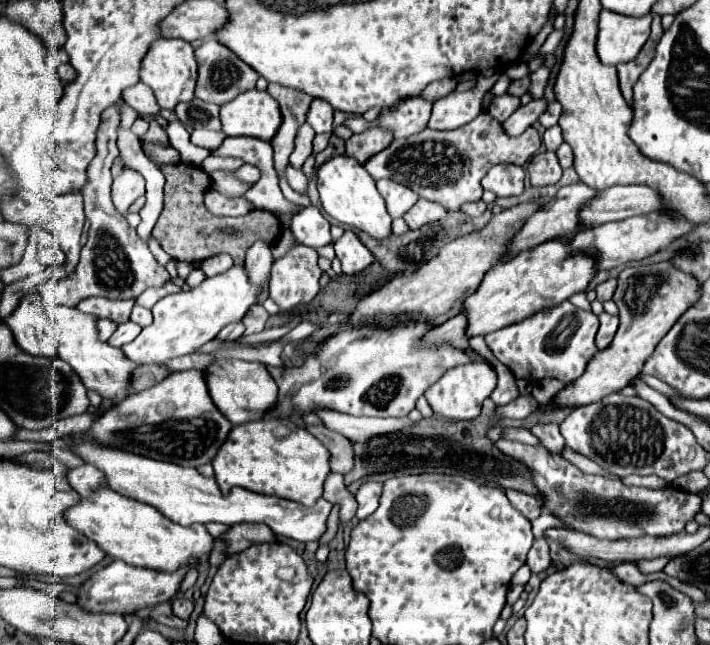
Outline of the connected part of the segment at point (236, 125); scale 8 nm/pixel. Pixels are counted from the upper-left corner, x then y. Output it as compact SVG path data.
M248 90L220 108L226 136L254 136L270 142L282 122L282 110L268 92Z

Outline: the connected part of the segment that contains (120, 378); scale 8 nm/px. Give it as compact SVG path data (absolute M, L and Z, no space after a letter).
M56 306L52 312L46 312L46 314L50 320L58 322L60 326L58 356L74 368L82 384L88 390L96 390L102 398L110 398L112 402L126 398L130 394L128 392L130 374L136 366L124 356L120 348L112 348L110 344L104 344L98 340L98 328L96 328L98 318L92 314L84 314L78 308L70 308L70 306Z

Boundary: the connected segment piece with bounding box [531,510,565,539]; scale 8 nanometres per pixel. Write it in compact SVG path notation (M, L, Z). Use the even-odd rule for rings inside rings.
M543 510L541 515L533 520L531 524L535 539L543 537L546 529L565 526L564 522L550 514L547 510Z

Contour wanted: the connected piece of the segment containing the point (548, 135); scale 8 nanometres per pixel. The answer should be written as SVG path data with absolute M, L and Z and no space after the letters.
M556 124L556 126L548 128L548 130L544 132L542 140L544 140L544 146L546 146L548 150L558 150L558 146L564 142L564 140L562 140L562 132L560 132L560 126Z

